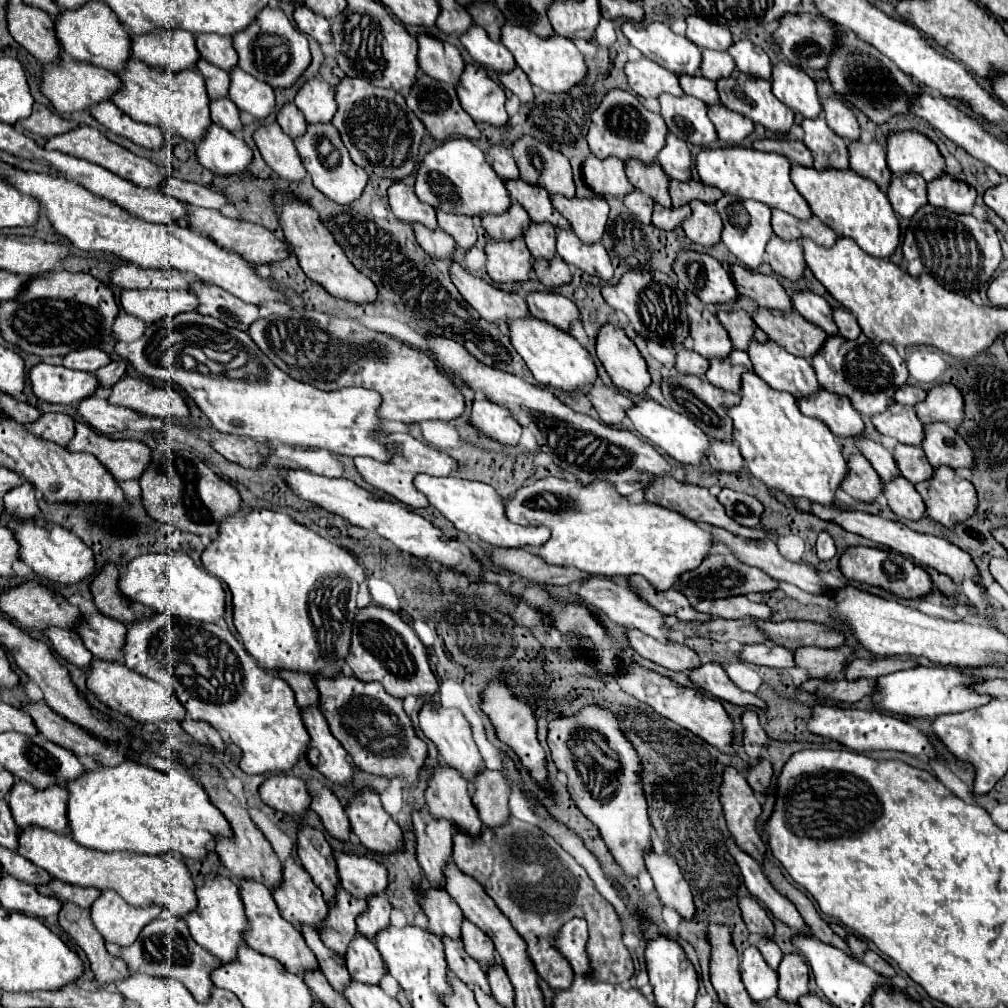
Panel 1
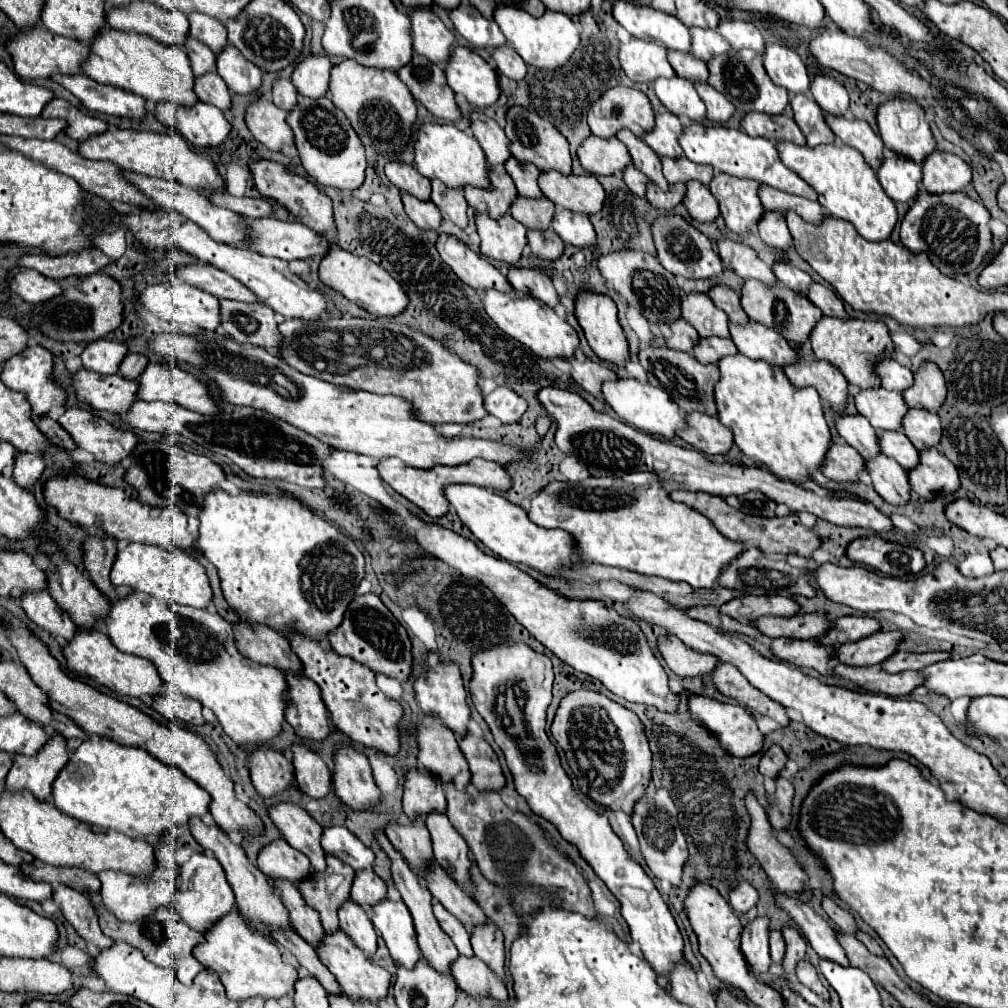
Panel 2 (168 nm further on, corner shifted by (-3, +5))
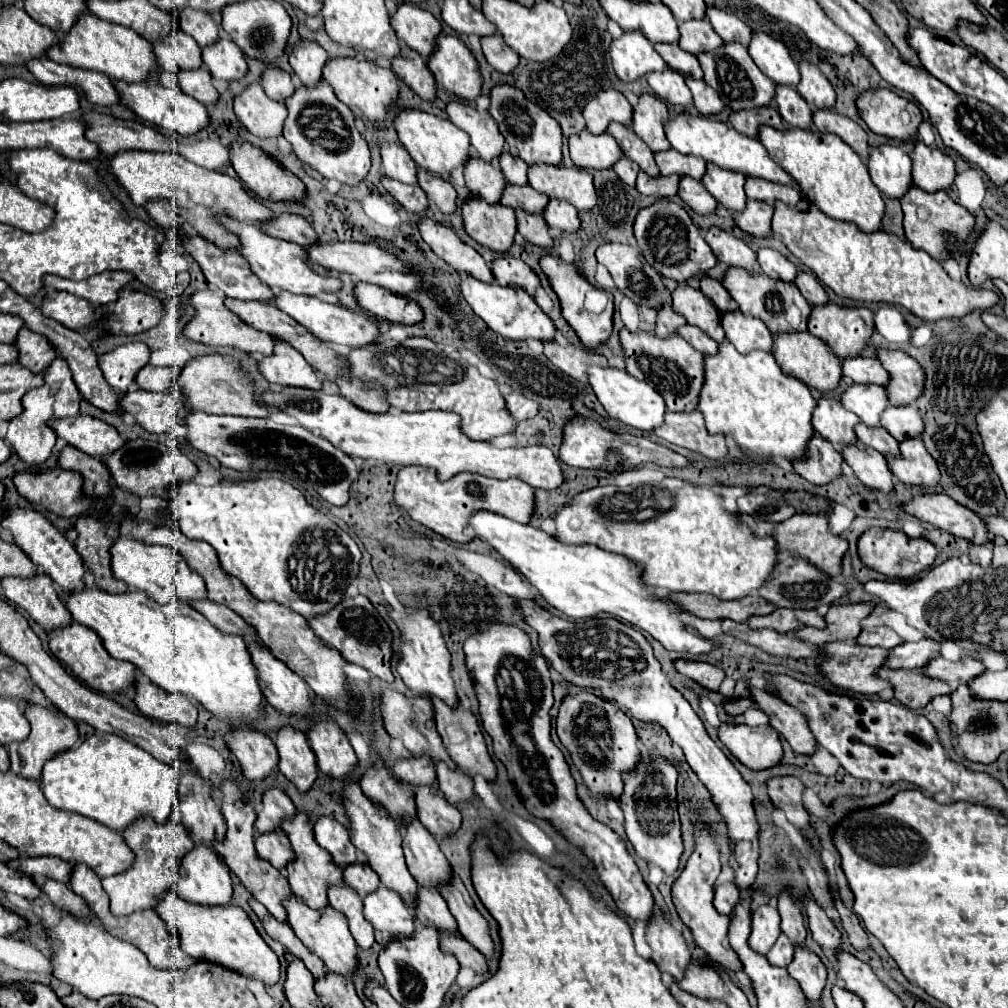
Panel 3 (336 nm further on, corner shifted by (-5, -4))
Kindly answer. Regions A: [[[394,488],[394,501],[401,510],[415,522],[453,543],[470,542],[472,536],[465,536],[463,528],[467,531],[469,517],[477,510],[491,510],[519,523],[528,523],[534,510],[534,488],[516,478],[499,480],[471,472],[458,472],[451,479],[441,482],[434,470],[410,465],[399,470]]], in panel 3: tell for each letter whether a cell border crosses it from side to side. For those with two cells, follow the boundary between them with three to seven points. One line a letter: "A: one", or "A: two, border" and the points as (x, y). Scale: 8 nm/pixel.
A: one

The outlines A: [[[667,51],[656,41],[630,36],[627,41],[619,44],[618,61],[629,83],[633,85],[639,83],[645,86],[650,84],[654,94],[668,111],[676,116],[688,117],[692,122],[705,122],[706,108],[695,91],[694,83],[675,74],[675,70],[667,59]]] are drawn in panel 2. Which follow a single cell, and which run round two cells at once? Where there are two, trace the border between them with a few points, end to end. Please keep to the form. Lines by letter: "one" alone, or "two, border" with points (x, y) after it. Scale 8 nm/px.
A: two, border (675, 75), (671, 77), (658, 77), (649, 83)

